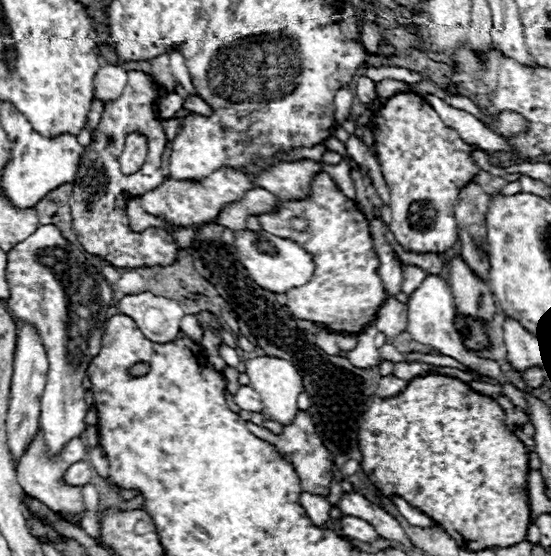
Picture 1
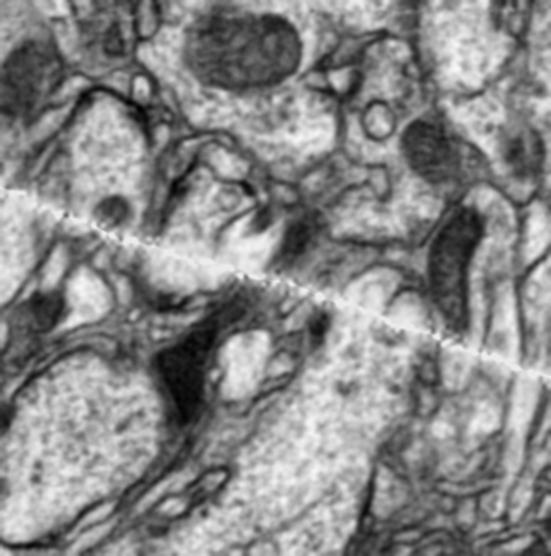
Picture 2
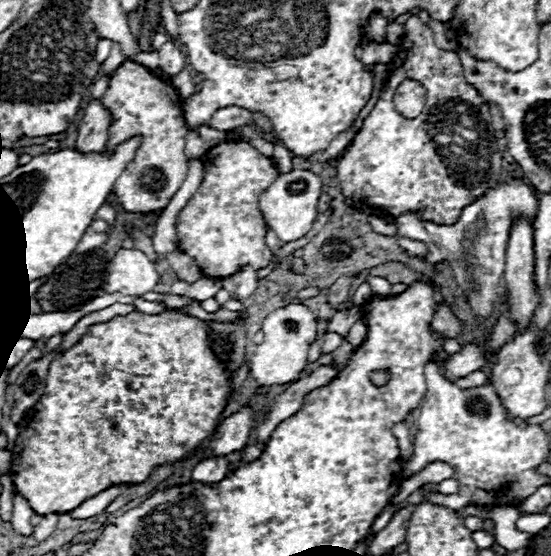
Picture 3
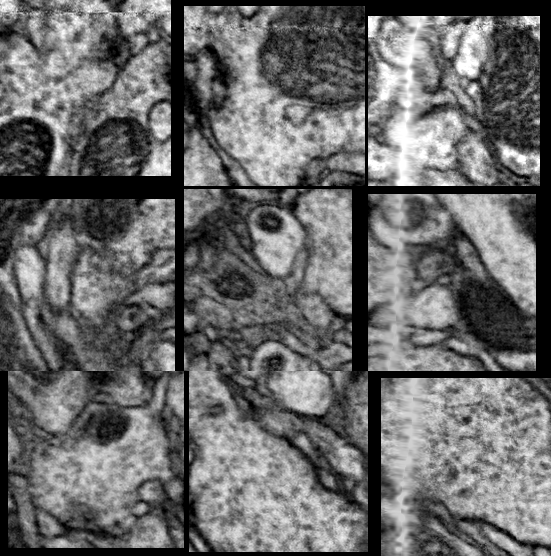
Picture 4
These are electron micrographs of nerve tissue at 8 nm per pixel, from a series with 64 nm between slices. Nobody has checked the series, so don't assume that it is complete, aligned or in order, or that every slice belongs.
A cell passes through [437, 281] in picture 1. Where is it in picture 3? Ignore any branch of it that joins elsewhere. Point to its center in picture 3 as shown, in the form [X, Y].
[131, 274]

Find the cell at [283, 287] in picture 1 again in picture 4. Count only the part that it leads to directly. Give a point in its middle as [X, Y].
[276, 236]

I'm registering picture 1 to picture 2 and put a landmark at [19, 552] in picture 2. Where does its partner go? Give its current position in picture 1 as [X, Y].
[502, 554]

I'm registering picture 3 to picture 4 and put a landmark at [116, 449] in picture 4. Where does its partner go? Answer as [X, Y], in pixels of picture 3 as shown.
[472, 428]

